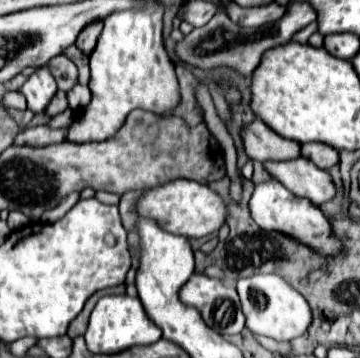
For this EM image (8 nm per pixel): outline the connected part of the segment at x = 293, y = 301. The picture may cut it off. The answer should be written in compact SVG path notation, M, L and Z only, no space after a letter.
M276 273L244 277L238 281L236 289L242 301L242 311L246 315L246 327L254 335L266 335L274 341L292 341L294 337L306 333L306 329L312 323L312 313L302 293L298 293L290 283L286 283L286 279L278 277Z

